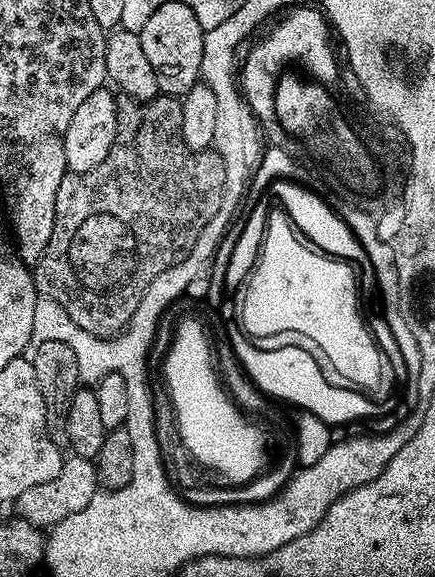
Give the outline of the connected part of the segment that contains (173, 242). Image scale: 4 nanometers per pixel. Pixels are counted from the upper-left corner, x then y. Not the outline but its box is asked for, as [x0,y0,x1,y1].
[33,94,226,338]

